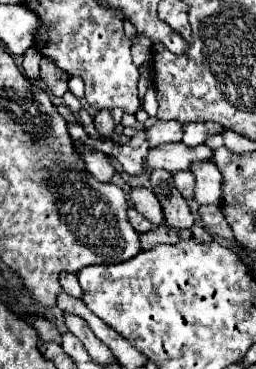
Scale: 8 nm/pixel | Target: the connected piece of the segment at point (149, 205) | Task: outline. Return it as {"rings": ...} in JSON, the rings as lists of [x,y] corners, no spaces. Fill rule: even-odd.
{"rings":[[[132,187],[130,189],[130,201],[132,201],[132,207],[138,213],[142,213],[154,227],[162,225],[164,217],[160,217],[160,203],[156,201],[156,195],[150,189]]]}

